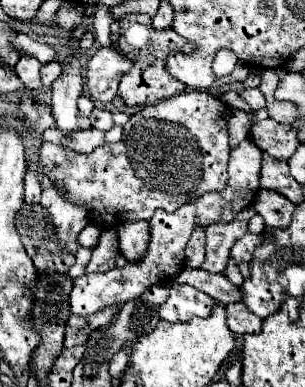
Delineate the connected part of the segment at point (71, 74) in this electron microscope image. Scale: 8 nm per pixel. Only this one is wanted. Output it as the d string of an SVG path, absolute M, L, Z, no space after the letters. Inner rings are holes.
M73 58L65 60L65 68L63 74L55 80L53 84L53 118L59 130L65 130L67 134L77 132L77 130L85 130L91 128L91 122L87 116L83 116L77 110L77 98L81 96L81 86L83 86L83 78L81 78L81 64L75 62Z

